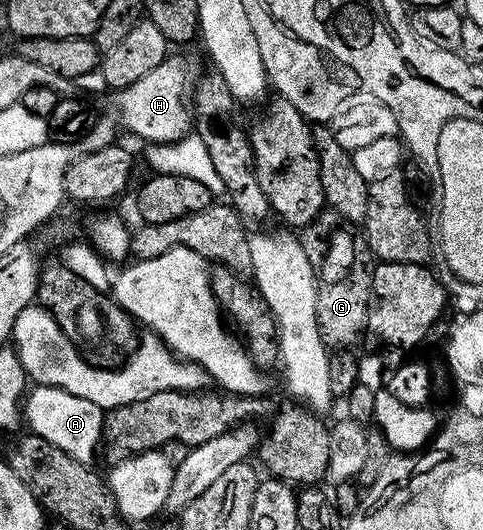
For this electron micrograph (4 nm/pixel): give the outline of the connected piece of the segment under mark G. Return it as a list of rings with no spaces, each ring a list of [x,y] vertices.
[[[325,209],[308,227],[302,228],[298,241],[313,265],[317,285],[317,325],[324,343],[331,349],[351,349],[367,326],[371,300],[372,268],[363,264],[364,248],[346,231],[339,214]]]

